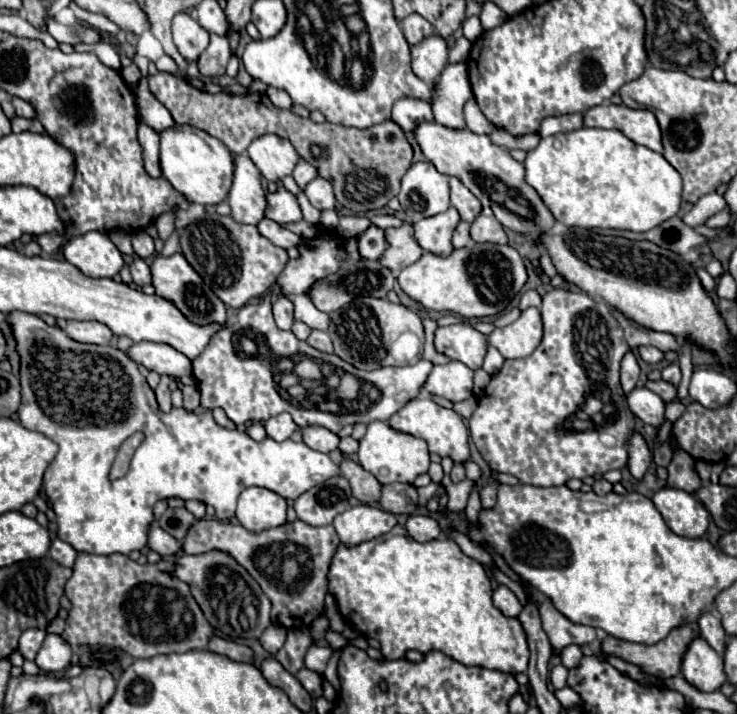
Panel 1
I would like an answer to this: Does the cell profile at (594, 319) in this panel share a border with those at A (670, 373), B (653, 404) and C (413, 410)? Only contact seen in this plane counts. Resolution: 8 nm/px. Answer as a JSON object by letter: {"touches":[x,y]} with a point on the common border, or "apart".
{"A":"apart","B":{"touches":[626,406]},"C":{"touches":[467,427]}}

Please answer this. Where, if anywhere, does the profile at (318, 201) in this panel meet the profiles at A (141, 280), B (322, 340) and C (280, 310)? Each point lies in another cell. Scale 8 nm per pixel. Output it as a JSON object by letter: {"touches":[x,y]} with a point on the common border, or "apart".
{"A":"apart","B":"apart","C":"apart"}

